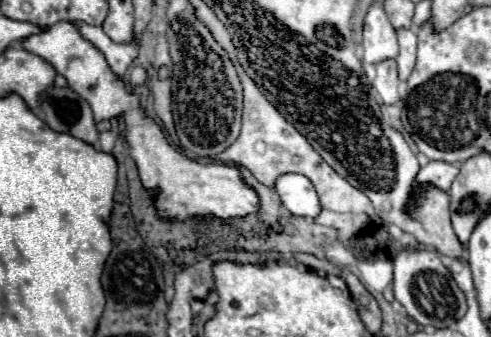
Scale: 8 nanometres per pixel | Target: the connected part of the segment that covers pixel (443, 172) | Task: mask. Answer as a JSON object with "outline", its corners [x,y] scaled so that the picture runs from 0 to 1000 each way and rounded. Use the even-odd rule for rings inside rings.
{"outline":[[[874,481],[870,493],[862,493],[849,516],[849,540],[853,546],[882,546],[898,564],[914,564],[919,540],[927,534],[927,522],[935,516],[935,493],[931,487],[914,487],[914,481]]]}

